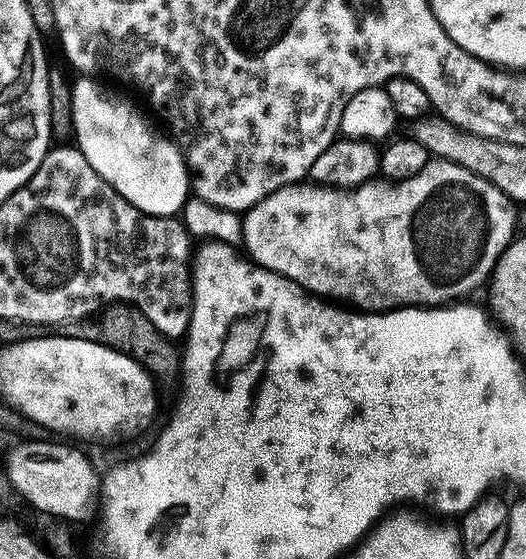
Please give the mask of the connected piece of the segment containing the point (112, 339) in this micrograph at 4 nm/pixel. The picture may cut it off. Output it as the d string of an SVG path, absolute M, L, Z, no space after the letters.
M110 305L105 308L97 317L85 319L70 319L67 323L51 323L48 327L49 334L68 337L69 339L87 339L93 343L103 343L106 347L113 347L115 351L132 357L148 372L159 384L166 387L175 386L180 375L180 351L175 340L168 339L161 335L140 313L138 307L129 305Z

